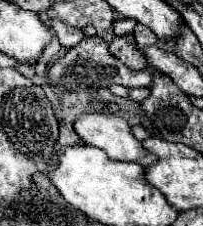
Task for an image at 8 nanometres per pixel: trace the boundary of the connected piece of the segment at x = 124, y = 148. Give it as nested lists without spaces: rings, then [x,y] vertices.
[[[85,113],[73,123],[75,133],[83,143],[99,147],[113,161],[133,161],[143,167],[155,163],[141,143],[131,135],[131,127],[125,119],[111,113]]]

